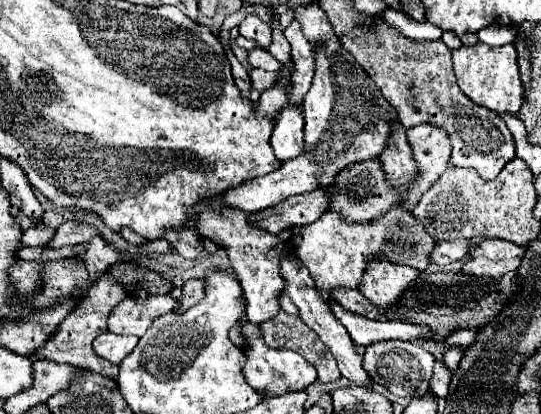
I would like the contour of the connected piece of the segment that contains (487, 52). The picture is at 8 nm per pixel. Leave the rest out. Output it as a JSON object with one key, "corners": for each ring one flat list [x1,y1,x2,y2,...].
{"corners":[[477,42,475,46,461,46,451,54,453,54,453,70,461,92,465,92,475,104,485,106,489,110,495,112,505,110,511,114,519,114,523,104,523,86,519,80,517,52,513,44,489,46,485,42]]}

